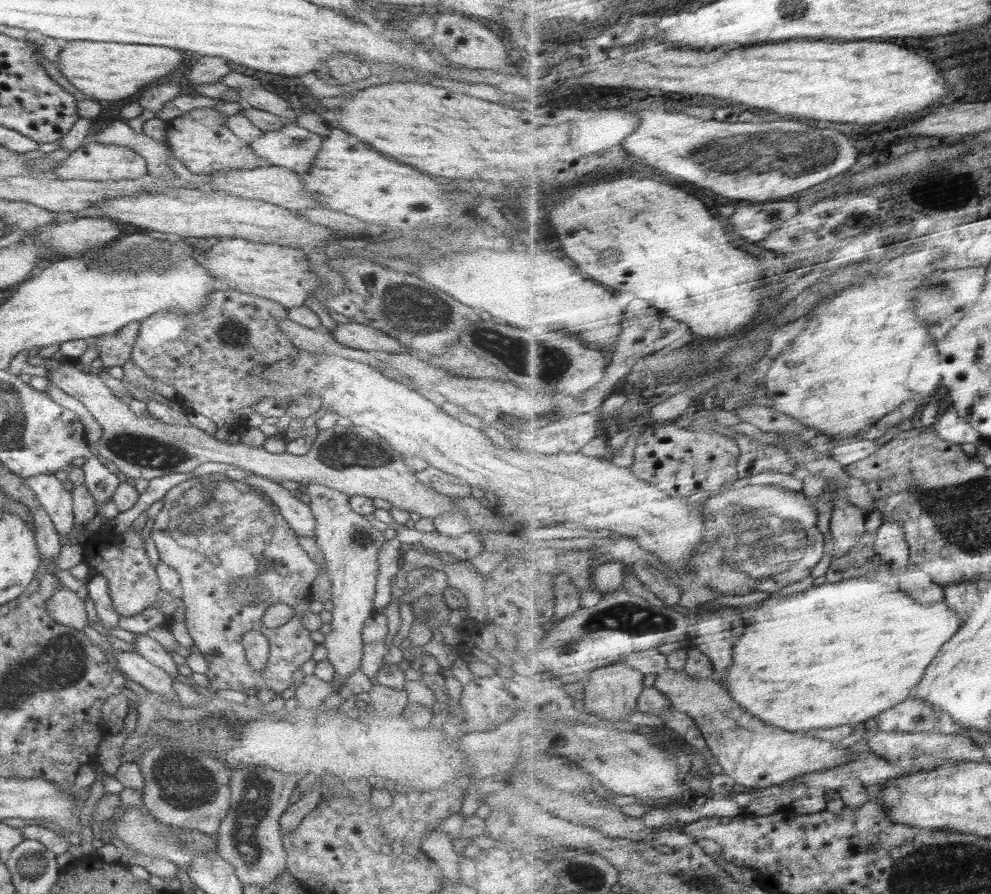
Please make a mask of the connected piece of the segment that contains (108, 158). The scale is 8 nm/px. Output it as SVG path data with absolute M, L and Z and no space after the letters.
M96 142L84 143L76 150L70 152L66 160L62 160L60 165L53 168L60 179L84 179L96 181L122 180L124 178L142 178L147 174L147 162L132 149L120 145L102 145Z

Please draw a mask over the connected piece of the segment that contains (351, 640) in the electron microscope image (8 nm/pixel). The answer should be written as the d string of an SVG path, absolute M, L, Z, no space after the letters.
M314 483L304 485L302 491L310 496L309 508L316 520L314 536L332 581L332 631L325 635L322 644L326 647L327 659L335 668L334 677L344 682L361 668L364 645L361 632L366 619L375 613L374 598L379 571L377 554L387 540L373 522L350 509L346 494Z

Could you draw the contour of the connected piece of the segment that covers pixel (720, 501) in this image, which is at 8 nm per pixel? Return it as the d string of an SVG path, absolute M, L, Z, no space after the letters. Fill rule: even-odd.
M750 485L746 486L746 488L726 491L720 495L710 496L708 500L704 501L704 504L705 508L703 508L703 511L705 512L704 520L706 520L707 534L705 534L703 544L696 550L692 562L688 565L693 568L696 580L699 583L713 587L718 593L736 596L750 594L750 592L758 592L758 590L760 590L760 592L776 592L776 590L782 590L782 588L786 588L786 586L790 586L790 584L794 584L794 582L800 582L800 580L812 576L812 570L814 570L814 568L824 560L824 556L826 556L826 537L819 527L821 512L802 491L774 485Z

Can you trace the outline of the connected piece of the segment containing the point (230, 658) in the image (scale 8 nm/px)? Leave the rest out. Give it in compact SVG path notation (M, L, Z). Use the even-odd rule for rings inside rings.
M208 464L198 466L192 472L193 478L174 486L166 494L162 510L156 516L152 528L152 539L158 550L159 560L174 568L180 576L183 592L180 598L186 605L186 628L207 662L205 675L210 678L207 687L212 692L222 688L243 693L249 688L257 691L268 688L272 692L281 693L293 684L292 674L312 658L314 648L318 645L310 637L302 618L310 612L311 585L319 574L319 566L297 542L298 537L268 496L254 489L254 486L246 486L246 482L237 482L242 478L238 470L227 477L210 474L206 472L206 468ZM277 603L290 606L296 614L286 624L271 629L260 619L268 607ZM251 630L264 634L270 643L269 659L263 670L254 670L245 655L242 639Z

